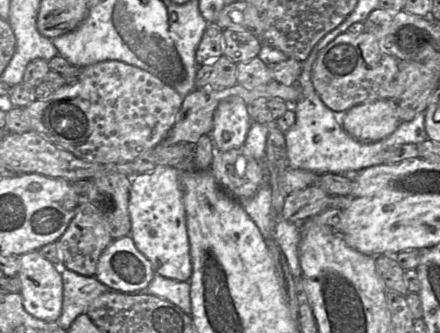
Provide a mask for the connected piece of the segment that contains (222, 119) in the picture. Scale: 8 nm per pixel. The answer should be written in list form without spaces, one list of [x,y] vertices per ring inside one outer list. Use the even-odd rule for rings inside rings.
[[[238,96],[224,99],[217,107],[210,136],[219,151],[244,145],[252,124],[247,104]]]

